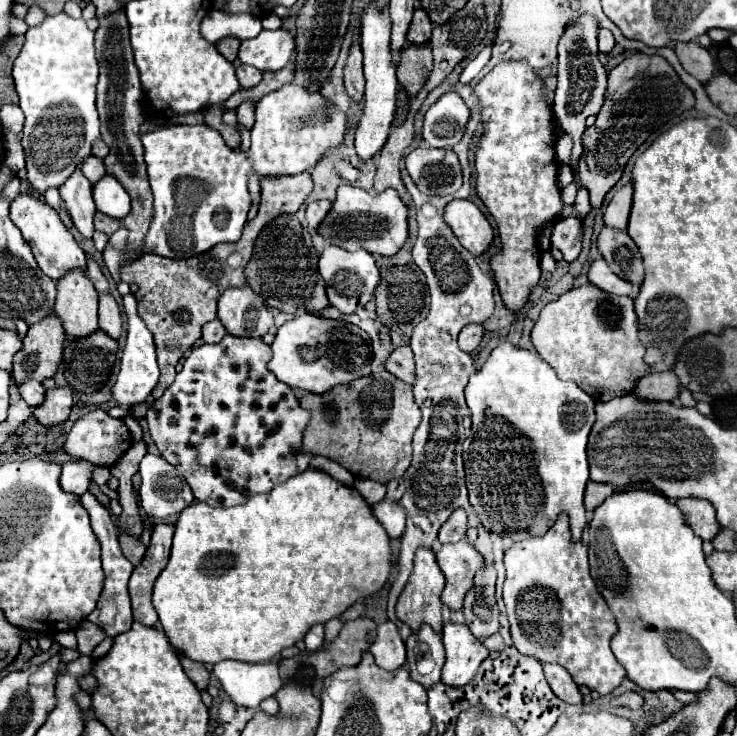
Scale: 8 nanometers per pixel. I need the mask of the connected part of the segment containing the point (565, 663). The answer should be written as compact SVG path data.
M560 513L544 535L520 539L506 549L504 605L514 647L520 653L532 655L542 663L560 663L578 685L606 695L620 685L626 671L610 651L616 621L590 577L586 553L586 545L570 537L568 515Z

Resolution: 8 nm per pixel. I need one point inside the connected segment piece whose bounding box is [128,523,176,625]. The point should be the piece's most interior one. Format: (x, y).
(142, 581)

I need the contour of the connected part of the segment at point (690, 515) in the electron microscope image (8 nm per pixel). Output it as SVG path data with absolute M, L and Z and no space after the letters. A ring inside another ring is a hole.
M680 499L676 501L676 507L686 515L686 523L692 527L692 531L704 541L710 541L718 533L720 523L716 519L714 507L708 501Z

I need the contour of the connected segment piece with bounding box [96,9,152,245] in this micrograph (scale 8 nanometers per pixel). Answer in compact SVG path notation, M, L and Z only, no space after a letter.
M124 9L114 11L112 15L98 17L96 29L96 59L100 63L100 81L98 81L98 97L96 107L100 113L100 135L108 143L110 153L104 159L106 173L122 183L132 199L132 209L124 217L124 225L130 231L128 241L138 245L148 231L148 223L152 217L152 191L146 175L144 151L138 137L138 127L146 119L144 101L142 101L142 85L138 79L138 71L132 57L132 47L128 43L128 21Z

